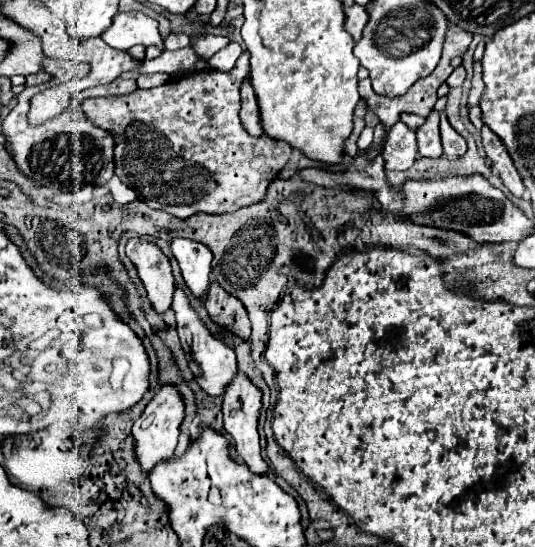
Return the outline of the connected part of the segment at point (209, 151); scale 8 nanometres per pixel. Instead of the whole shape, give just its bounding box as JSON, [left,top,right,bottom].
[80,51,292,219]

